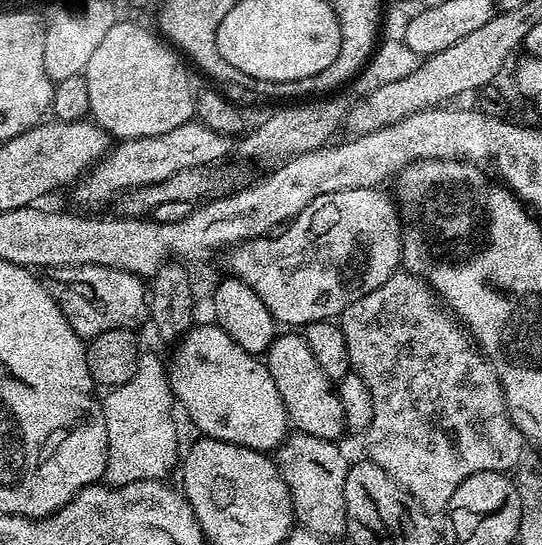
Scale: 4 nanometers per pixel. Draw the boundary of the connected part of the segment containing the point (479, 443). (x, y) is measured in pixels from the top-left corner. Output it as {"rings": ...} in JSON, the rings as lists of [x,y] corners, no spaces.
{"rings":[[[397,270],[391,278],[382,282],[382,286],[378,286],[378,290],[370,290],[370,294],[359,296],[353,304],[346,306],[346,310],[338,317],[338,323],[346,338],[346,350],[350,354],[352,371],[358,374],[358,378],[362,378],[362,382],[366,382],[366,386],[370,386],[370,394],[374,398],[374,418],[366,433],[367,459],[375,462],[382,470],[386,470],[386,474],[390,474],[394,482],[401,484],[428,513],[443,513],[447,509],[450,498],[454,498],[454,490],[458,490],[458,486],[462,486],[462,482],[466,482],[470,474],[511,473],[513,471],[512,467],[524,456],[526,441],[518,430],[518,426],[514,426],[508,407],[504,405],[504,391],[500,385],[500,379],[496,377],[496,371],[492,369],[491,364],[478,351],[464,325],[457,322],[452,313],[438,303],[431,286],[425,280],[421,280],[419,276],[413,276],[411,272]]]}

